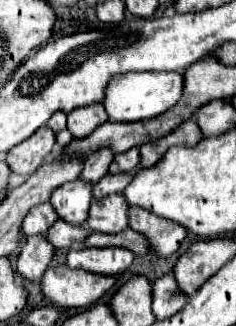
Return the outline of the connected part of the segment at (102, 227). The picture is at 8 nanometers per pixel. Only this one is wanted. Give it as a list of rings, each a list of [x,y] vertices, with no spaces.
[[[109,195],[103,199],[103,205],[93,201],[87,225],[99,233],[121,233],[129,227],[127,209],[129,203],[123,195]]]

